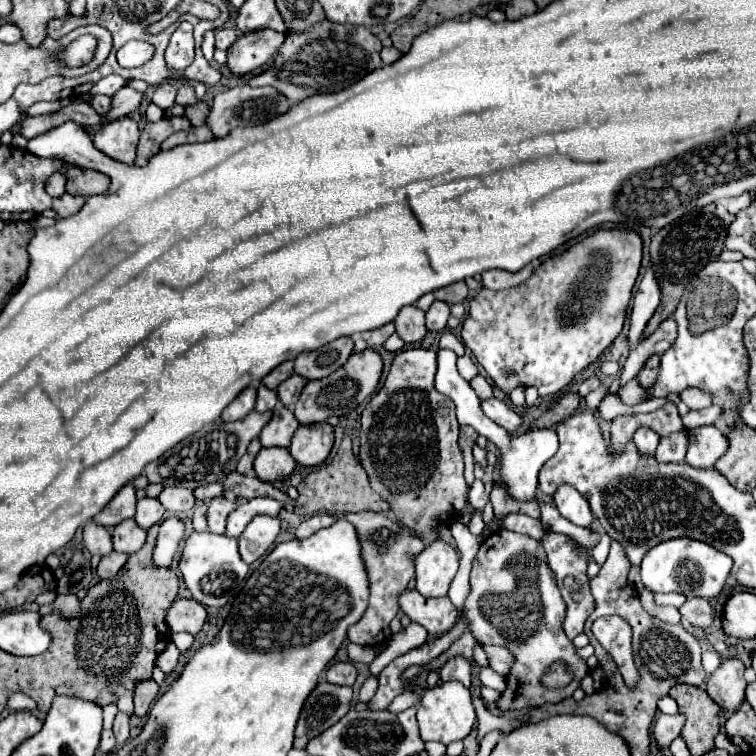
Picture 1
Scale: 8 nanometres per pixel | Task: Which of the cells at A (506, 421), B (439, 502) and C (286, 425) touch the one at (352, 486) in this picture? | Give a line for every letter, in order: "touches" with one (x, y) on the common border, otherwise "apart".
A: apart
B: touches (371, 486)
C: apart

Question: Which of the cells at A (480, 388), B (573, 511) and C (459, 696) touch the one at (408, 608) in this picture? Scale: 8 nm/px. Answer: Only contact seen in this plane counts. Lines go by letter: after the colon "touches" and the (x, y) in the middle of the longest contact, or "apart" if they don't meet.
A: apart
B: apart
C: apart

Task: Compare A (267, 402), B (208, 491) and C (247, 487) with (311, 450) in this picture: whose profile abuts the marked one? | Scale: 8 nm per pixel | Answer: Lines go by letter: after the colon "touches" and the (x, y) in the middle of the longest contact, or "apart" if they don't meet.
A: apart
B: apart
C: apart

